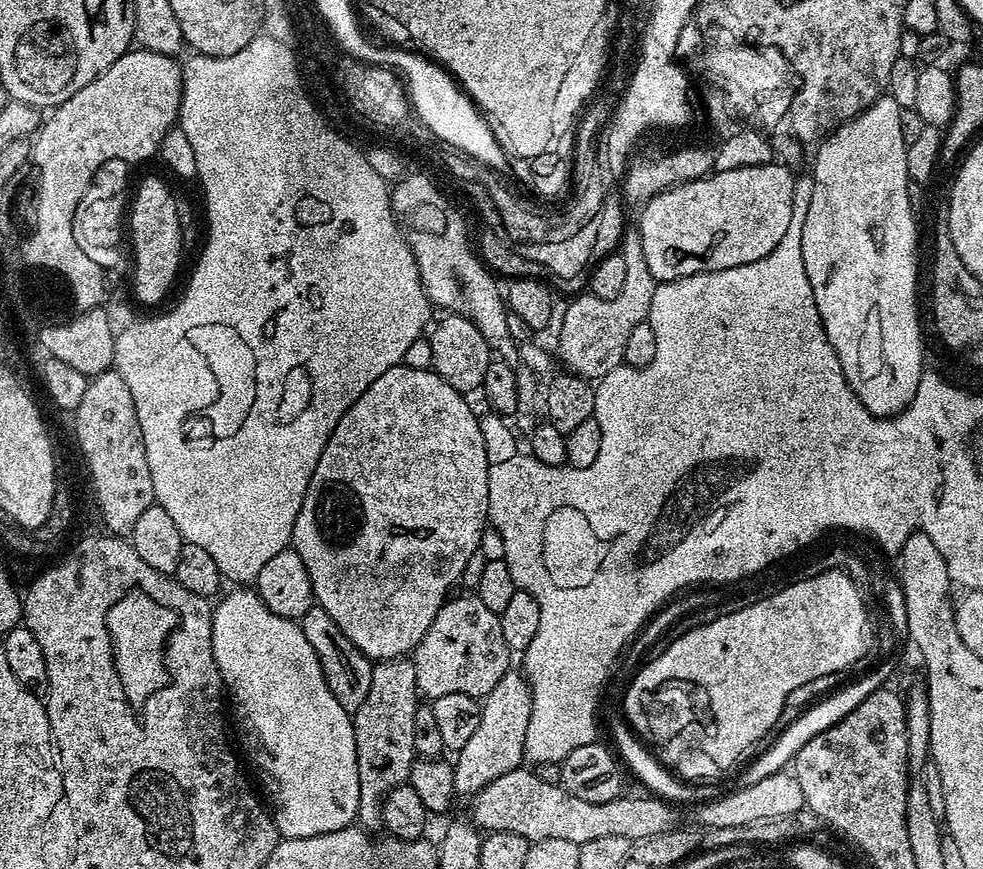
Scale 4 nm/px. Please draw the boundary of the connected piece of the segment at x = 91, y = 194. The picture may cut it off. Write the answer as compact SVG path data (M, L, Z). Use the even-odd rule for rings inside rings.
M110 159L95 173L83 198L79 200L74 214L74 240L79 249L92 262L105 270L111 270L122 260L122 214L126 212L126 200L122 196L126 192L127 163L120 159Z

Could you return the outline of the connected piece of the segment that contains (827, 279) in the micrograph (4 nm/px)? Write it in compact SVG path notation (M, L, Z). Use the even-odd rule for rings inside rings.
M885 94L875 100L865 112L860 112L852 120L840 125L831 136L819 145L816 165L812 168L812 193L806 199L806 226L802 226L802 266L806 266L806 278L810 278L810 290L814 290L814 302L818 306L820 320L824 323L824 333L840 359L844 377L852 393L862 402L862 406L873 416L891 418L904 411L911 404L920 385L920 378L926 371L924 365L924 340L920 337L920 312L916 309L916 222L907 197L910 181L907 172L907 148L902 138L900 104Z

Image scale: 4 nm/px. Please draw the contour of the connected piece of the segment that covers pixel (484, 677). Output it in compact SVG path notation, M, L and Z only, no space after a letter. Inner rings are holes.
M474 594L464 595L468 596L460 596L457 600L449 598L444 601L434 622L430 622L430 630L426 630L422 642L418 642L418 646L410 656L416 675L417 693L429 701L442 698L442 694L486 697L490 694L490 690L494 690L494 686L498 686L498 682L502 682L504 675L510 671L510 664L508 664L510 653L506 646L506 638L502 638L499 615L486 610L486 606L482 606L482 602Z

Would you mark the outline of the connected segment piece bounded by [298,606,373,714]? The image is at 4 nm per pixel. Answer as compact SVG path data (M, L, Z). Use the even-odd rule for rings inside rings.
M313 606L306 615L300 617L298 623L306 642L310 642L310 650L314 650L322 666L330 694L338 698L338 706L342 706L342 710L354 714L362 706L362 702L366 702L366 694L370 692L373 661L364 656L362 650L358 650L358 646L354 646L354 642L346 638L346 634L342 634L338 622L334 622L334 618L330 618L324 608Z

